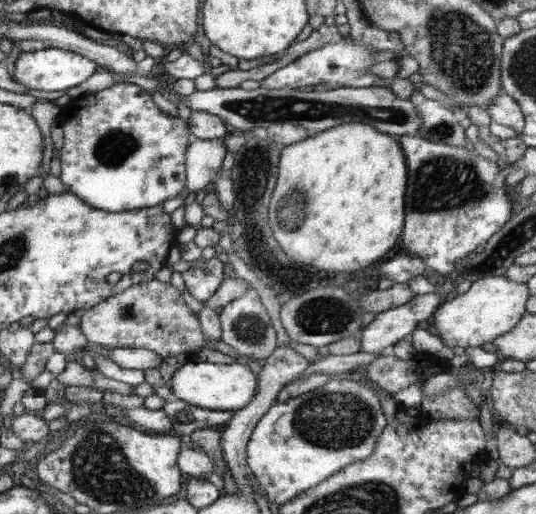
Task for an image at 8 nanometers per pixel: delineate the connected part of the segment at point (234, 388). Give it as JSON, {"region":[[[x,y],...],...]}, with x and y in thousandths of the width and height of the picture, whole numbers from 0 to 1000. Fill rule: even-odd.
{"region":[[[351,702],[323,726],[317,741],[330,776],[368,792],[409,800],[442,800],[461,790],[483,753],[483,735],[472,720],[442,704],[410,708]]]}

